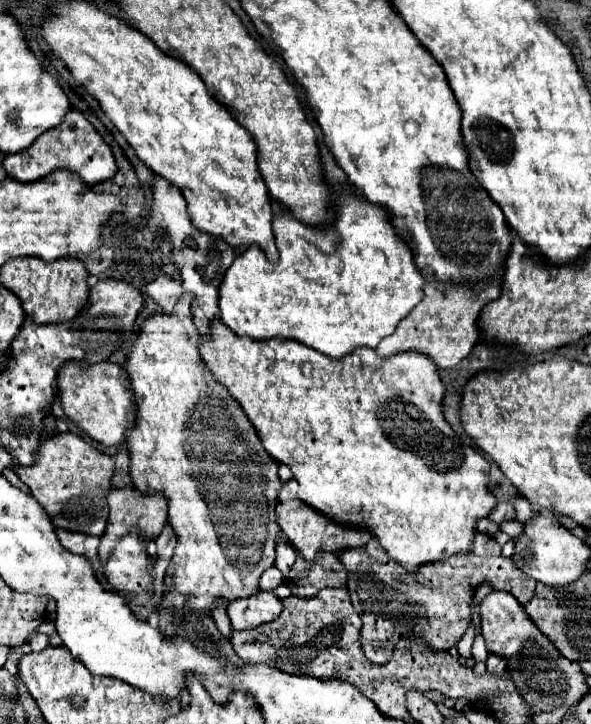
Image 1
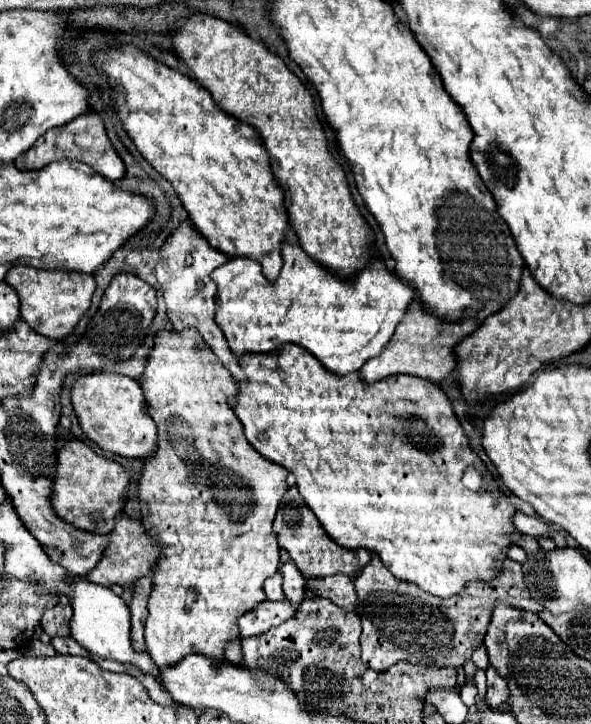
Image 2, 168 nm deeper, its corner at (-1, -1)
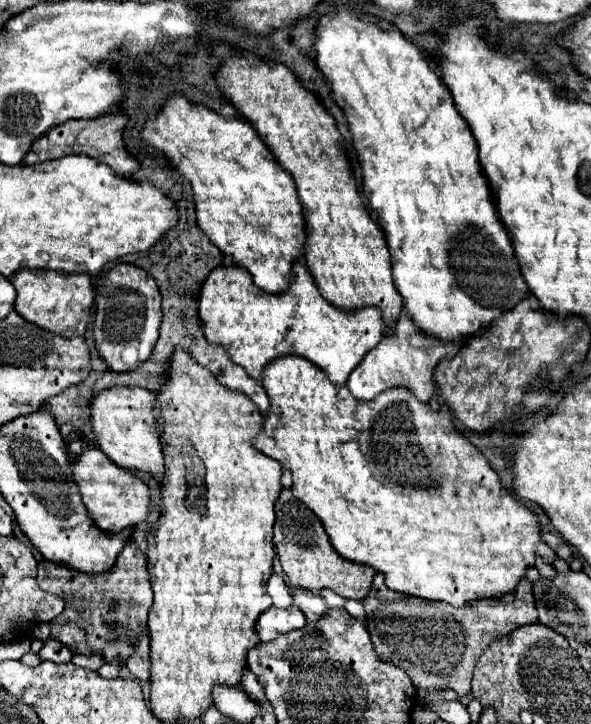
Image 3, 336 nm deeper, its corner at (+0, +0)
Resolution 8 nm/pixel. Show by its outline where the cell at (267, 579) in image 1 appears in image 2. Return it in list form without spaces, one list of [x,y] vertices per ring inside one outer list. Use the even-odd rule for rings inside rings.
[[[275,573],[273,577],[269,577],[269,579],[265,581],[263,589],[265,589],[265,595],[267,595],[267,599],[269,599],[269,601],[279,601],[279,599],[283,599],[281,575],[279,575],[279,573]]]

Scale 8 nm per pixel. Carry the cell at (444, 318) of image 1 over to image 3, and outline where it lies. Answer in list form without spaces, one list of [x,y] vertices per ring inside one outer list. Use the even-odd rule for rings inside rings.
[[[400,316],[396,328],[388,336],[384,336],[376,348],[368,352],[358,368],[350,374],[346,386],[356,400],[366,402],[388,388],[408,388],[420,402],[430,402],[436,394],[434,368],[442,358],[452,358],[452,354],[458,350],[460,344],[426,336],[408,316]]]

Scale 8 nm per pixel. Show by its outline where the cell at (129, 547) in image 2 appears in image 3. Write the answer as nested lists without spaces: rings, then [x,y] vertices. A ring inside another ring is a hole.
[[[134,542],[124,546],[114,570],[98,576],[42,560],[38,562],[38,584],[66,602],[64,612],[52,620],[52,636],[66,644],[72,654],[100,654],[104,662],[124,666],[134,654],[138,638],[148,634],[146,618],[152,606],[152,584],[146,556]]]

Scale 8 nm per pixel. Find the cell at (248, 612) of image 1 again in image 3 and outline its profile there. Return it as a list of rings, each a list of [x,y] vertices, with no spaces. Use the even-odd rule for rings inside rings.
[[[272,606],[268,612],[264,612],[258,618],[256,632],[262,642],[270,642],[278,634],[300,630],[304,626],[306,626],[306,618],[298,606],[288,606],[288,608]]]

